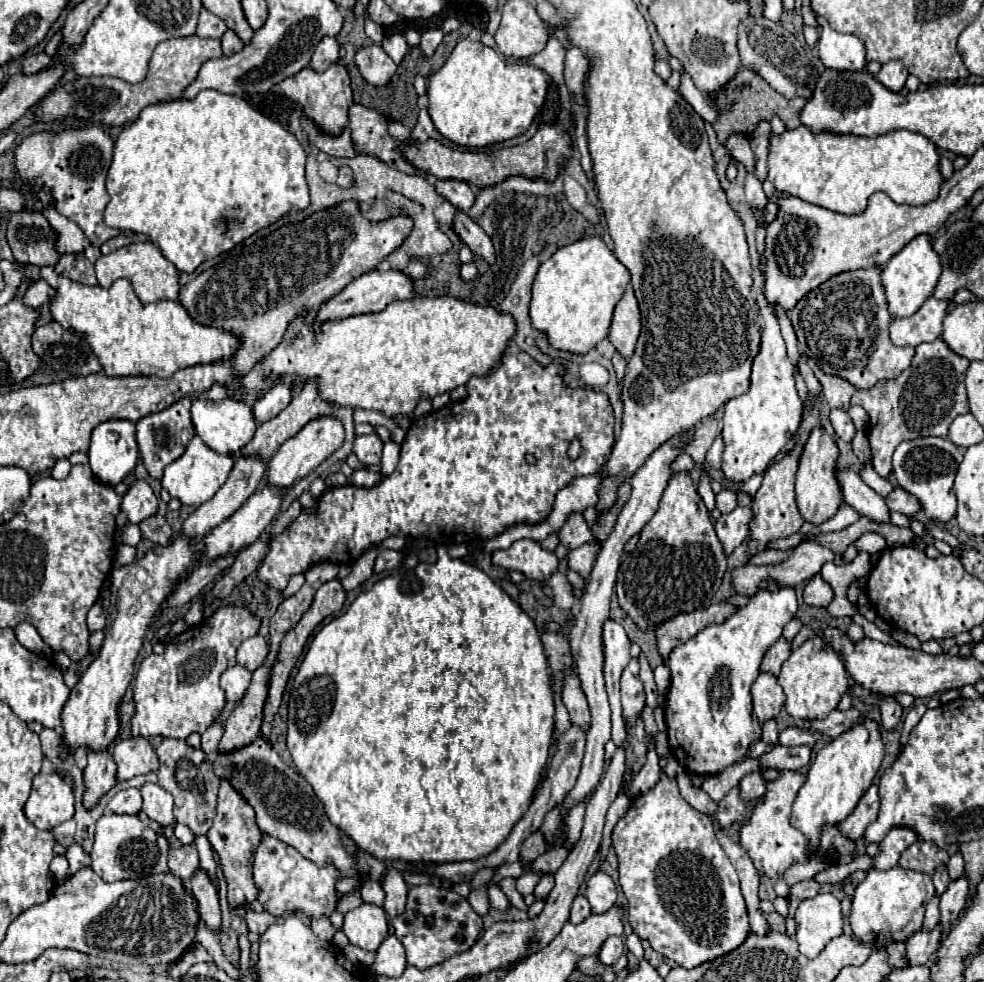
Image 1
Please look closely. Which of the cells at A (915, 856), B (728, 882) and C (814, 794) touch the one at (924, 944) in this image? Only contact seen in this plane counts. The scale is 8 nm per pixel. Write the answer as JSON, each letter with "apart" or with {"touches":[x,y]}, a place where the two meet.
{"A":"apart","B":"apart","C":"apart"}

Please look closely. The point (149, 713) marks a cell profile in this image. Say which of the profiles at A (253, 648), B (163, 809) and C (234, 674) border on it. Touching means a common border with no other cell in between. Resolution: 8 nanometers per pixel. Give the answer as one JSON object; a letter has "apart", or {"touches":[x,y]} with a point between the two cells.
{"A":{"touches":[241,643]},"B":"apart","C":{"touches":[219,682]}}

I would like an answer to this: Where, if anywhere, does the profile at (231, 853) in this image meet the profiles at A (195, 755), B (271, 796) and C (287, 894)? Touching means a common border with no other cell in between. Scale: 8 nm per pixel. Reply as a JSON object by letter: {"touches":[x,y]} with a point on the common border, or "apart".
{"A":{"touches":[215,806]},"B":{"touches":[246,802]},"C":{"touches":[251,868]}}

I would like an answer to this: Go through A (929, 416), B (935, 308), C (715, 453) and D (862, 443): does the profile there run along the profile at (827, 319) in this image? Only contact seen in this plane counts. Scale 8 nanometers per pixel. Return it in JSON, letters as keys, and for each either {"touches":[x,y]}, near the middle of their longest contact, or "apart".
{"A":{"touches":[891,378]},"B":{"touches":[892,341]},"C":"apart","D":"apart"}

